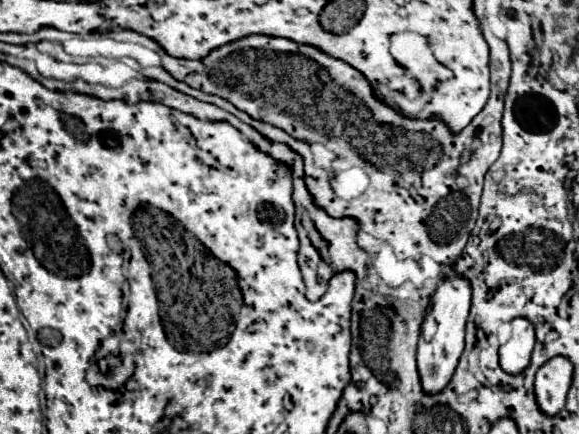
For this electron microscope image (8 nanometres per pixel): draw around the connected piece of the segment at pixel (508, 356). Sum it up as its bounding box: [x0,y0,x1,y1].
[499,319,535,375]

